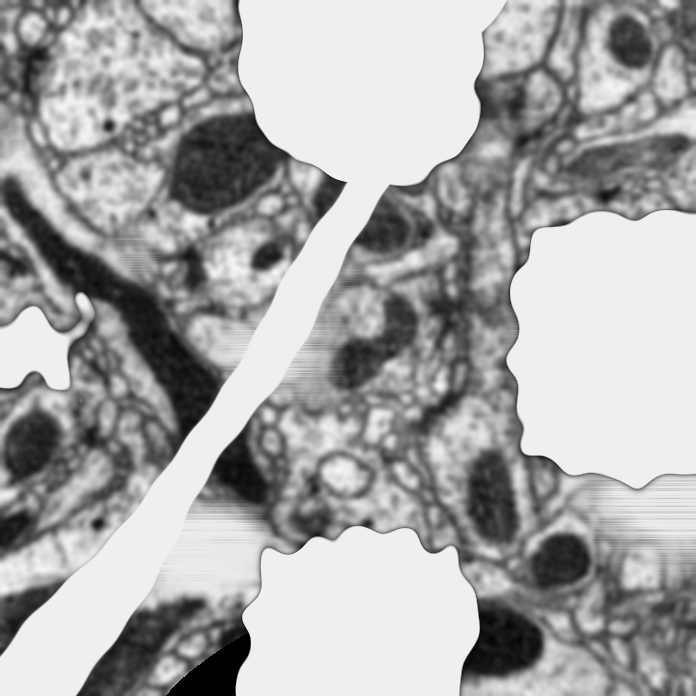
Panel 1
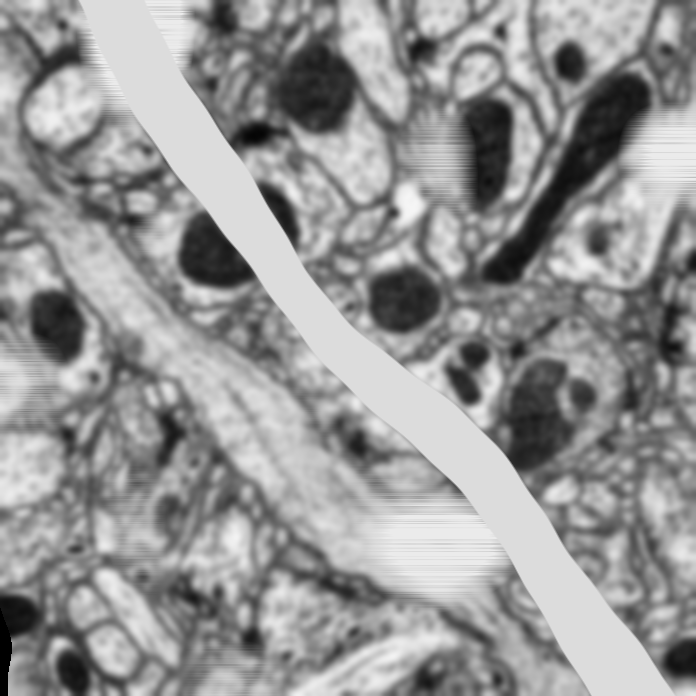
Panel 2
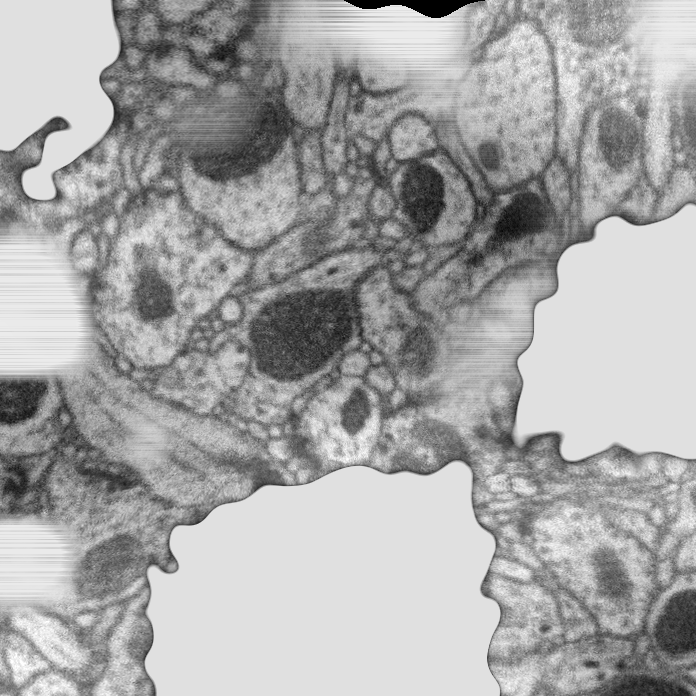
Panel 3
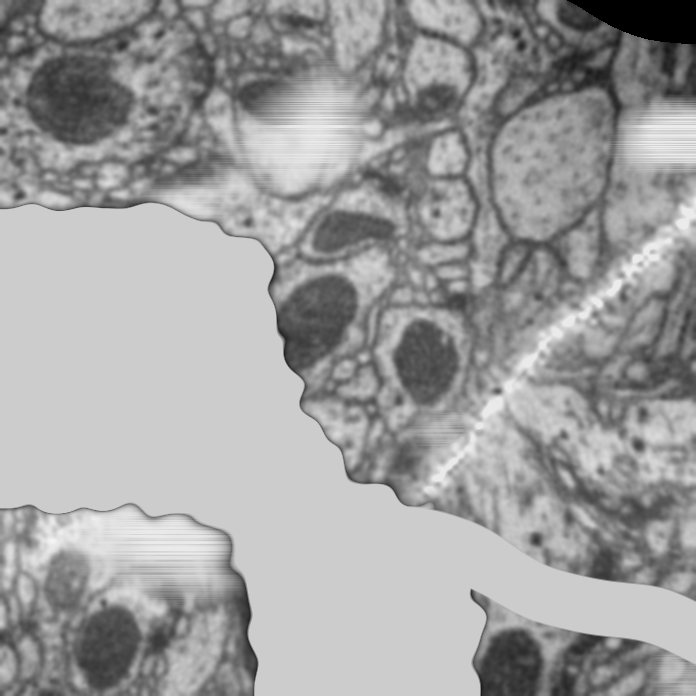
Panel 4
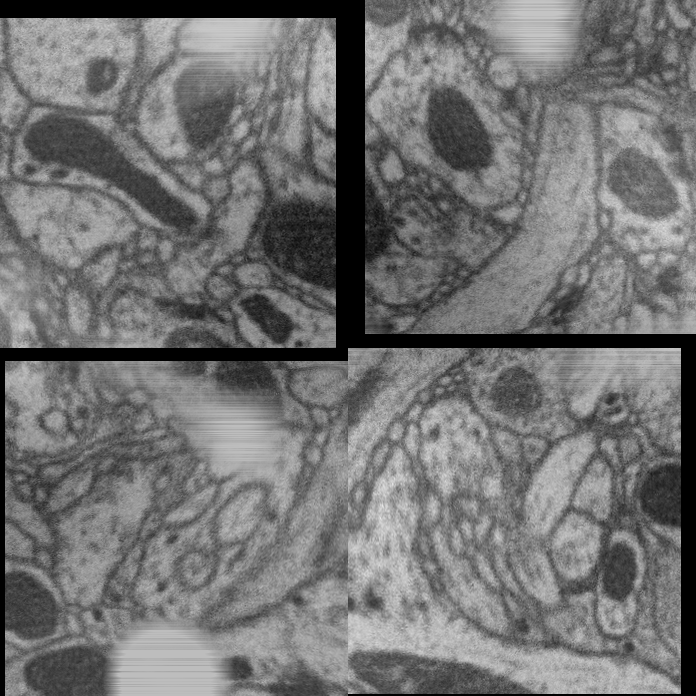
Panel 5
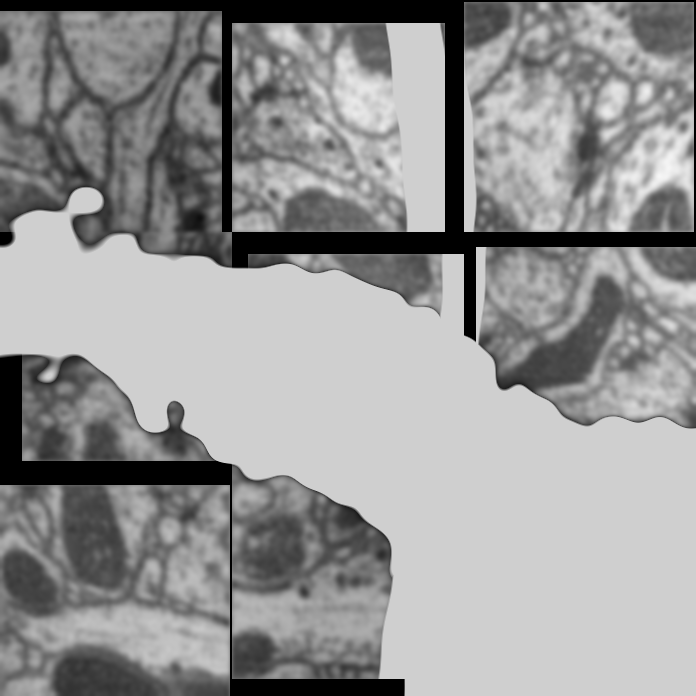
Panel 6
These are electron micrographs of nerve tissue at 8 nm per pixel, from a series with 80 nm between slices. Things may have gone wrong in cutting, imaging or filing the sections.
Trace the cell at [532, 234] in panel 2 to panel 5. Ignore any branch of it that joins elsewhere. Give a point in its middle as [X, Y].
[60, 147]

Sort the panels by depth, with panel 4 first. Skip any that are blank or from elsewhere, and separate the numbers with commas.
4, 6, 1, 3, 5, 2

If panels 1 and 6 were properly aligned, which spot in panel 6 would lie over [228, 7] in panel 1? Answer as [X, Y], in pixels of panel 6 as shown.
[333, 93]

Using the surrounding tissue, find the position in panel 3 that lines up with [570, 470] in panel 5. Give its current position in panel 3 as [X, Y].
[47, 644]

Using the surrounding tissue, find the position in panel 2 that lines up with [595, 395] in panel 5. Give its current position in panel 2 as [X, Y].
[94, 532]

